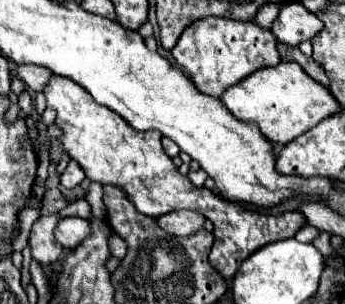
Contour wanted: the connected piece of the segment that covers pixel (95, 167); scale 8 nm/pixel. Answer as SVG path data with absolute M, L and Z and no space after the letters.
M52 76L50 84L44 88L44 96L48 100L48 108L56 110L58 114L56 124L64 132L60 138L64 150L82 166L88 180L100 184L116 184L118 188L124 188L136 210L150 218L158 218L160 214L172 210L196 210L214 224L210 264L226 280L236 274L240 262L252 252L270 242L292 238L306 224L304 214L298 210L282 214L262 214L248 210L240 204L226 202L204 186L194 188L190 178L182 176L172 158L162 150L160 132L134 130L122 116L118 116L106 106L96 104L92 96L88 96L88 92L80 88L80 84L68 78Z

